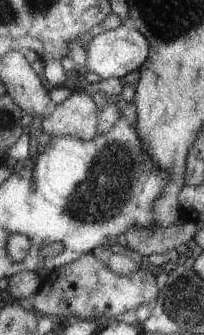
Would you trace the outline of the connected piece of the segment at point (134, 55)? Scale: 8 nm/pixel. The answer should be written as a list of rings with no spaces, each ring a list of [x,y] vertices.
[[[132,22],[118,28],[112,28],[97,34],[87,42],[87,59],[85,69],[96,73],[101,79],[124,78],[127,74],[140,70],[148,60],[150,43],[139,28]]]

